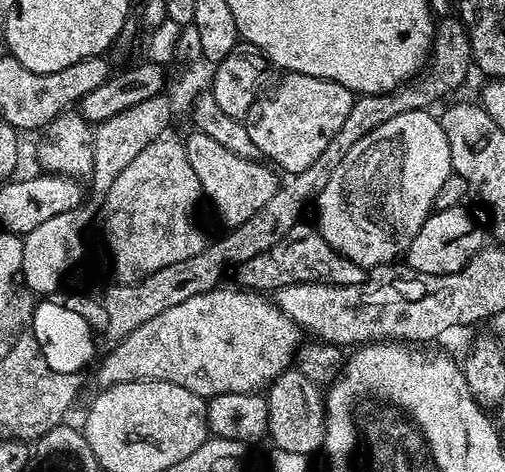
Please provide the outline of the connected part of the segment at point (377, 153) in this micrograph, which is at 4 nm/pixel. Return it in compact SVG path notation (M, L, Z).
M410 110L359 138L335 167L326 188L314 200L315 227L331 248L354 262L357 269L369 270L380 264L393 263L399 252L401 255L402 246L408 245L420 229L419 223L408 221L412 216L411 208L426 207L439 194L448 176L453 175L448 135L442 130L439 119L431 114L428 110Z

